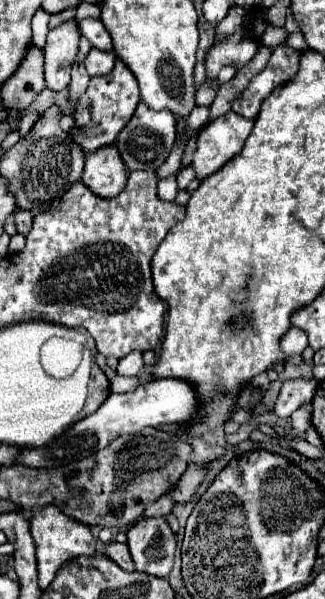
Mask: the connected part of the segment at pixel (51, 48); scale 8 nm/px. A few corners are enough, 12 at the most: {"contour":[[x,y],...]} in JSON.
{"contour":[[72,18],[48,32],[44,76],[64,90],[80,46]]}

